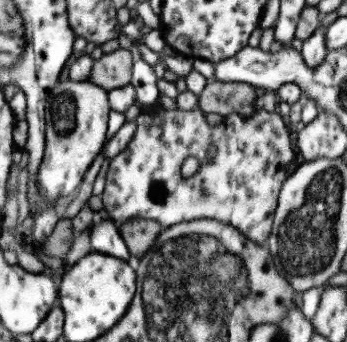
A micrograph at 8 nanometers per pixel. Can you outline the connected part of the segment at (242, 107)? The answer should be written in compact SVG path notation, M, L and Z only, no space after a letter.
M212 78L198 95L198 108L203 113L215 113L225 116L237 113L251 117L255 104L260 105L260 98L255 94L253 85L242 82L221 82Z

